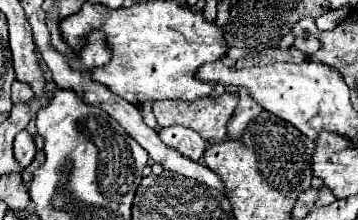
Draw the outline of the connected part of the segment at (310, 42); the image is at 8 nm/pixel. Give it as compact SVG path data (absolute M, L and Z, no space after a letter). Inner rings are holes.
M303 18L301 22L297 22L293 26L293 34L295 34L295 48L301 50L303 54L311 54L311 50L319 50L319 40L317 40L319 30L315 28L313 18Z

